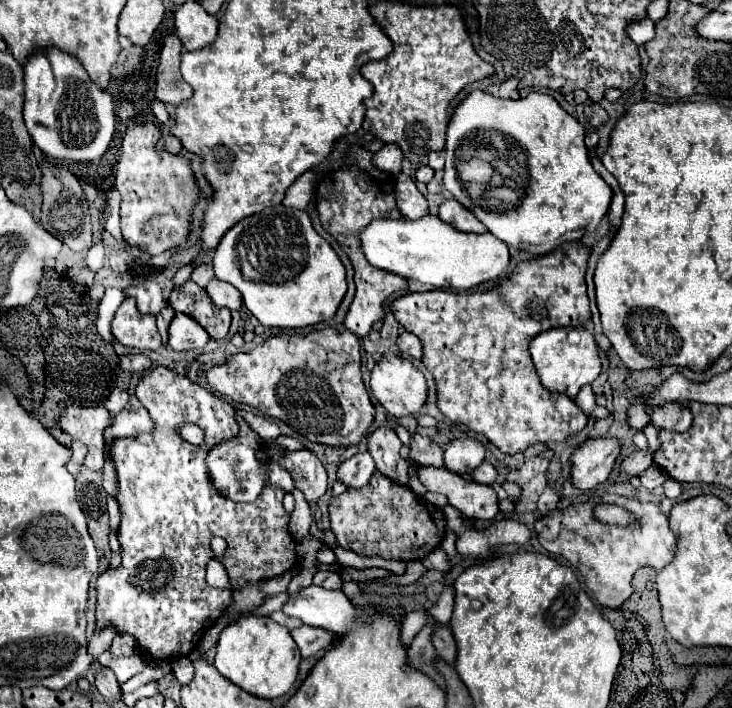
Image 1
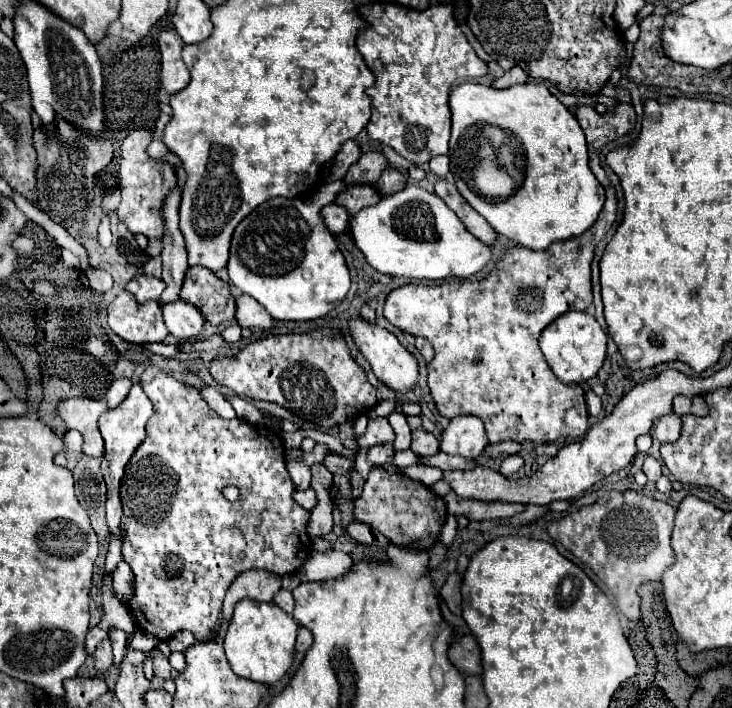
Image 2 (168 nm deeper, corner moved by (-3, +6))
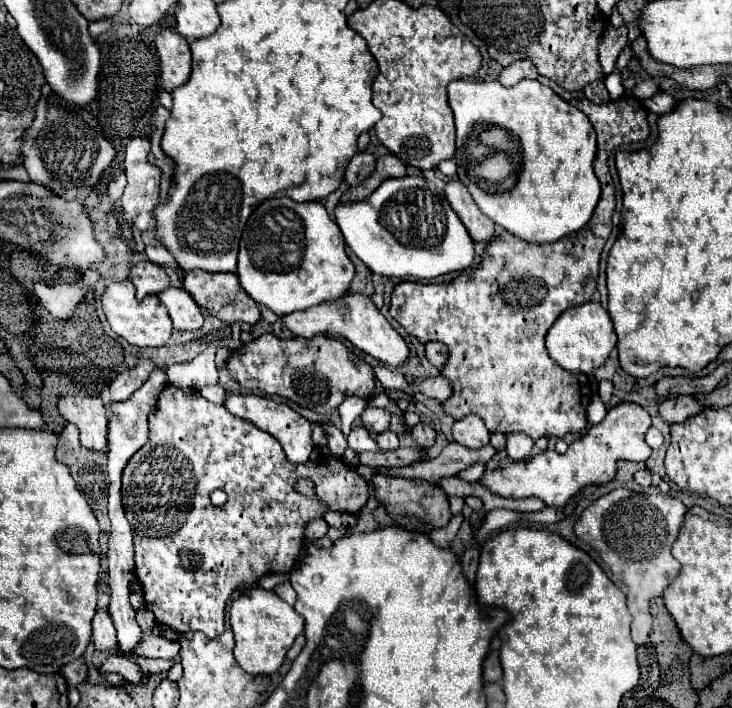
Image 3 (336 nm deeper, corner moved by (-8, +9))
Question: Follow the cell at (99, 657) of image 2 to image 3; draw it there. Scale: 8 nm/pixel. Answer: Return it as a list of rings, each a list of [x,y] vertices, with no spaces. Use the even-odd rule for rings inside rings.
[[[96,612],[94,620],[92,620],[92,642],[96,646],[96,650],[114,650],[118,640],[116,640],[116,628],[112,624],[112,618],[108,612]]]

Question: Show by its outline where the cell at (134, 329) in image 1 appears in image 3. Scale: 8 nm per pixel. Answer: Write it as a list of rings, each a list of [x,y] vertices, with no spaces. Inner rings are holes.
[[[130,280],[114,282],[106,288],[106,292],[102,296],[102,306],[104,306],[104,314],[110,322],[110,328],[134,346],[146,346],[146,348],[164,346],[172,334],[172,320],[168,316],[168,310],[164,308],[164,304],[160,302],[160,298],[156,294],[146,296],[142,302],[138,302],[134,294],[136,294],[136,288]]]

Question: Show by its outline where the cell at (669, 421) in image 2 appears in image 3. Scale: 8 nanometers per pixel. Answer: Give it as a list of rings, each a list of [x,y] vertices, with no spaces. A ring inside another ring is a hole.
[[[676,396],[676,398],[666,398],[660,404],[660,416],[666,424],[680,424],[686,418],[694,416],[696,412],[702,412],[704,408],[692,398],[692,396]]]

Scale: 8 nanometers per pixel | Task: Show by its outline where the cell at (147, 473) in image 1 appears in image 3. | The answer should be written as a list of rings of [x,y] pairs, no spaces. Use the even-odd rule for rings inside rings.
[[[168,384],[164,388],[164,392],[158,398],[158,406],[156,412],[152,412],[152,420],[148,420],[150,426],[150,440],[148,444],[144,444],[144,448],[140,448],[140,452],[136,452],[136,456],[132,456],[132,460],[126,464],[124,468],[124,476],[122,476],[122,502],[126,508],[126,516],[128,522],[132,524],[132,532],[134,532],[134,562],[136,562],[136,578],[144,590],[144,600],[146,600],[146,608],[154,614],[156,624],[164,624],[168,628],[172,628],[178,634],[186,634],[186,632],[204,632],[208,638],[216,638],[220,636],[226,628],[224,628],[224,614],[226,614],[226,602],[232,596],[232,592],[240,586],[240,584],[252,584],[258,582],[264,574],[290,574],[292,568],[296,566],[296,560],[300,556],[300,550],[304,548],[304,528],[310,520],[320,518],[326,510],[346,512],[354,514],[358,512],[366,500],[368,500],[368,484],[366,480],[360,478],[360,474],[344,464],[338,456],[334,456],[328,448],[316,448],[312,452],[312,460],[308,460],[308,464],[304,466],[294,466],[286,460],[284,450],[280,448],[280,442],[274,436],[268,436],[268,432],[256,428],[254,424],[248,424],[248,420],[242,420],[234,414],[230,414],[224,406],[216,406],[212,402],[208,402],[206,398],[202,398],[196,390],[182,390],[176,388],[172,384]],[[300,478],[308,478],[314,482],[314,490],[317,496],[308,498],[300,492],[296,492],[296,482]],[[214,490],[224,490],[228,494],[226,504],[222,506],[214,506],[210,502],[210,494]]]

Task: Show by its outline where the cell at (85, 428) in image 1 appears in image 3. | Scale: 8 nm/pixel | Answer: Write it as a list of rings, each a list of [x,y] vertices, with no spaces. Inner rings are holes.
[[[64,396],[58,400],[60,414],[78,426],[80,430],[80,442],[84,448],[106,452],[106,424],[108,414],[104,408],[104,402],[100,398],[76,398],[76,396]]]

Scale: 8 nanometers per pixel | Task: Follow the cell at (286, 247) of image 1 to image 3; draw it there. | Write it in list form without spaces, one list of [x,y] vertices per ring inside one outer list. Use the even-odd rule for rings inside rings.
[[[270,198],[246,222],[238,252],[240,284],[254,302],[268,306],[276,316],[338,300],[354,278],[354,264],[344,248],[342,232],[322,202]]]

